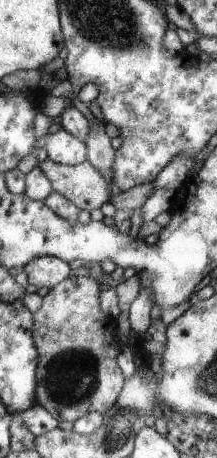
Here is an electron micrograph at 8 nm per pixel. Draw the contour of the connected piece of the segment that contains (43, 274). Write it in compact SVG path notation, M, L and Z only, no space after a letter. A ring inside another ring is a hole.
M40 256L38 260L32 260L29 266L23 268L29 276L29 283L35 285L38 289L40 288L50 288L51 291L47 296L44 297L42 306L38 309L35 314L35 328L34 328L34 336L37 340L38 350L41 353L41 365L38 368L38 391L37 398L38 403L41 406L44 406L53 416L59 419L59 421L69 421L72 423L76 423L78 420L82 419L86 414L90 414L92 412L102 412L104 414L110 412L116 404L118 404L118 400L121 399L122 392L125 390L124 387L124 376L122 376L122 366L120 366L120 362L118 362L118 358L120 358L120 354L123 353L123 346L121 345L120 338L118 338L118 320L114 316L108 316L106 314L106 310L102 307L102 283L98 282L91 277L72 277L72 266L66 260L62 260L62 258L58 258L58 256Z

